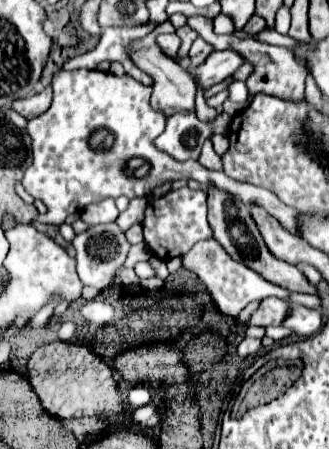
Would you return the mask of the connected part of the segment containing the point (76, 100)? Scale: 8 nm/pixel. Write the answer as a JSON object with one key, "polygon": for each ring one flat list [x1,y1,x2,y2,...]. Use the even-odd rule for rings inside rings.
{"polygon":[[60,69,52,77,52,89,54,99,50,109,28,121,34,163,22,179,24,189,48,207,42,223,62,225,70,213,80,213,90,203,108,197,116,199,120,195,126,195,128,199,146,197,164,183,176,179,196,179,204,187,216,187,240,197,246,205,254,203,264,207,282,223,282,227,298,235,298,211,276,199,272,191,228,179,224,171,210,171,198,161,176,161,168,153,156,149,154,139,164,131,166,117,162,111,152,109,152,89,138,83,130,75,116,77,96,69]]}

